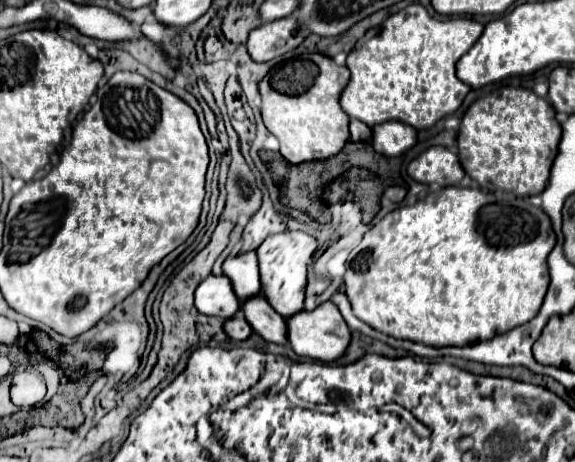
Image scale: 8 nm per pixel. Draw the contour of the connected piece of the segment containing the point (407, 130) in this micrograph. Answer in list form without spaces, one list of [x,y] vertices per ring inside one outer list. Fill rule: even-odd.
[[[403,122],[373,126],[373,148],[383,156],[401,156],[417,142],[417,130]]]

